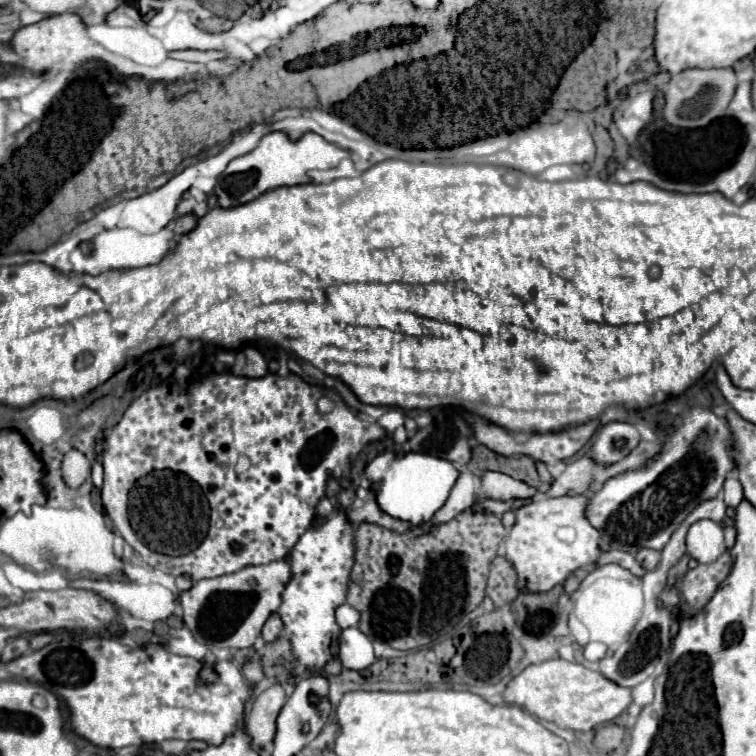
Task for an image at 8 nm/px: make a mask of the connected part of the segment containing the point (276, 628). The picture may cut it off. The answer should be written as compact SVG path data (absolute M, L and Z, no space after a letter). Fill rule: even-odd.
M272 613L270 617L268 617L268 621L264 623L264 629L262 629L262 637L264 637L264 641L274 641L278 635L280 635L280 631L282 631L282 623L280 623L280 617L278 617L278 613Z

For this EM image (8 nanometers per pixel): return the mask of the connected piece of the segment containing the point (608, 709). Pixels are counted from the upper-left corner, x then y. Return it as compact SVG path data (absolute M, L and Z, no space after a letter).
M555 658L528 665L506 685L502 699L506 705L518 705L538 719L546 719L566 731L590 731L600 723L618 717L632 701L630 689L604 679L598 671L590 671L581 663Z

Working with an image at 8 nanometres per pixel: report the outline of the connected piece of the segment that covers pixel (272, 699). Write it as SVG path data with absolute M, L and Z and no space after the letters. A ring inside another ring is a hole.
M280 683L264 689L254 697L250 713L246 717L246 731L252 737L254 747L268 747L276 735L276 717L286 703L286 691Z

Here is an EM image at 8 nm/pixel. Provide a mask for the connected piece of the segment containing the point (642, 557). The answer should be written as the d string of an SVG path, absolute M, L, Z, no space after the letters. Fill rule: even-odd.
M640 549L640 551L636 553L636 559L640 561L640 565L642 565L646 571L652 571L652 569L658 565L658 561L660 561L660 553L658 553L658 551L652 551L652 549Z

